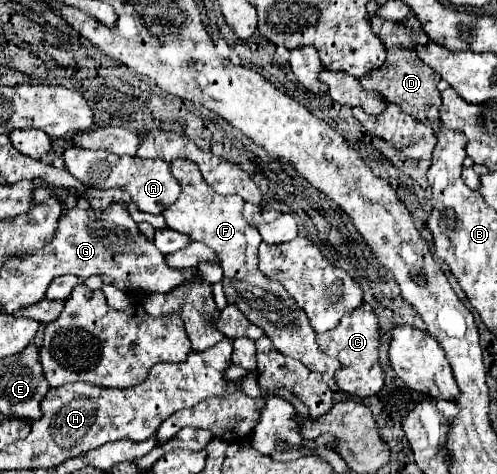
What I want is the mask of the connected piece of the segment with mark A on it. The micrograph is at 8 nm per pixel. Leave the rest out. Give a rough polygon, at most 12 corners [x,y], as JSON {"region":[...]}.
{"region":[[82,147],[64,165],[86,187],[124,187],[144,213],[180,195],[162,159],[118,157]]}

